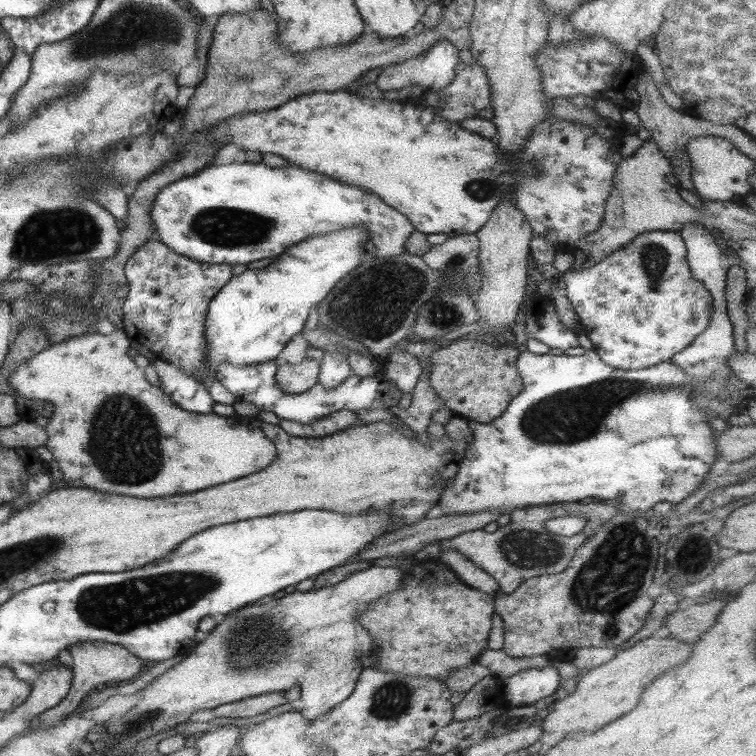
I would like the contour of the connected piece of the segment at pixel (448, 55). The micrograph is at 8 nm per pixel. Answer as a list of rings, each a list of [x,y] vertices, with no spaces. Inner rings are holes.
[[[441,39],[427,49],[421,57],[405,60],[399,64],[391,64],[383,67],[383,70],[377,75],[374,83],[379,90],[386,93],[388,90],[399,90],[403,86],[421,85],[425,92],[437,92],[439,89],[445,89],[445,86],[451,83],[455,75],[455,65],[459,61],[458,50],[448,40]]]

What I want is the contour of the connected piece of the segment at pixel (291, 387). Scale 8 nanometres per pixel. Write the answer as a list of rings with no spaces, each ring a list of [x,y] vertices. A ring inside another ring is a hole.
[[[305,358],[297,364],[283,363],[276,365],[274,380],[277,387],[291,396],[301,396],[311,389],[318,380],[319,361]]]

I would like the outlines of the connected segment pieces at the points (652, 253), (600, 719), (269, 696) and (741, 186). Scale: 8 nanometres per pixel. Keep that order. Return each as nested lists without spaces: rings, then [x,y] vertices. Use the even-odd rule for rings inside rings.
[[[639,233],[623,247],[587,269],[564,270],[558,283],[577,314],[581,333],[592,342],[592,350],[607,366],[619,370],[639,370],[663,360],[669,361],[705,330],[711,317],[711,295],[701,282],[691,277],[686,248],[679,234]]]
[[[669,637],[643,638],[631,648],[619,650],[611,660],[582,672],[577,678],[574,693],[555,701],[543,719],[542,735],[558,735],[561,738],[573,732],[591,734],[599,730],[599,726],[605,726],[607,722],[613,722],[621,714],[633,710],[645,685],[681,662],[687,661],[692,650],[693,643],[687,644]]]
[[[273,691],[215,707],[213,714],[215,716],[229,717],[230,719],[235,717],[249,718],[249,716],[257,716],[257,714],[267,712],[269,708],[281,706],[285,702],[286,699],[284,696],[281,697],[280,692]]]
[[[702,136],[689,139],[687,156],[691,162],[691,180],[694,192],[702,199],[710,201],[730,201],[735,194],[747,194],[749,175],[753,173],[755,160],[741,154],[733,145],[721,137]]]

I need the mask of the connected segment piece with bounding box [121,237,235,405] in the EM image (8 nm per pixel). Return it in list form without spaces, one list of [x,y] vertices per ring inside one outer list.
[[[147,239],[136,251],[127,258],[124,275],[127,279],[127,294],[122,304],[122,332],[131,342],[135,342],[158,356],[165,363],[173,365],[185,374],[195,378],[207,390],[215,404],[235,402],[223,386],[215,380],[215,372],[201,372],[199,365],[204,362],[204,323],[207,316],[209,301],[219,292],[219,289],[232,277],[232,265],[193,262],[187,257],[175,254],[159,239]]]

